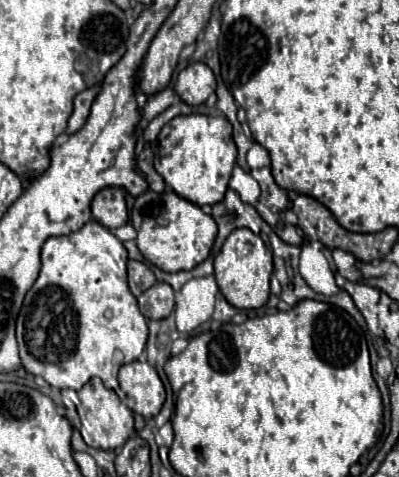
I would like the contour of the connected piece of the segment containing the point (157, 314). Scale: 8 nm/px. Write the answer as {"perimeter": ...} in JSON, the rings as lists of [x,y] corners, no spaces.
{"perimeter":[[[155,283],[139,297],[139,309],[147,319],[165,319],[175,307],[173,289],[167,283]]]}

